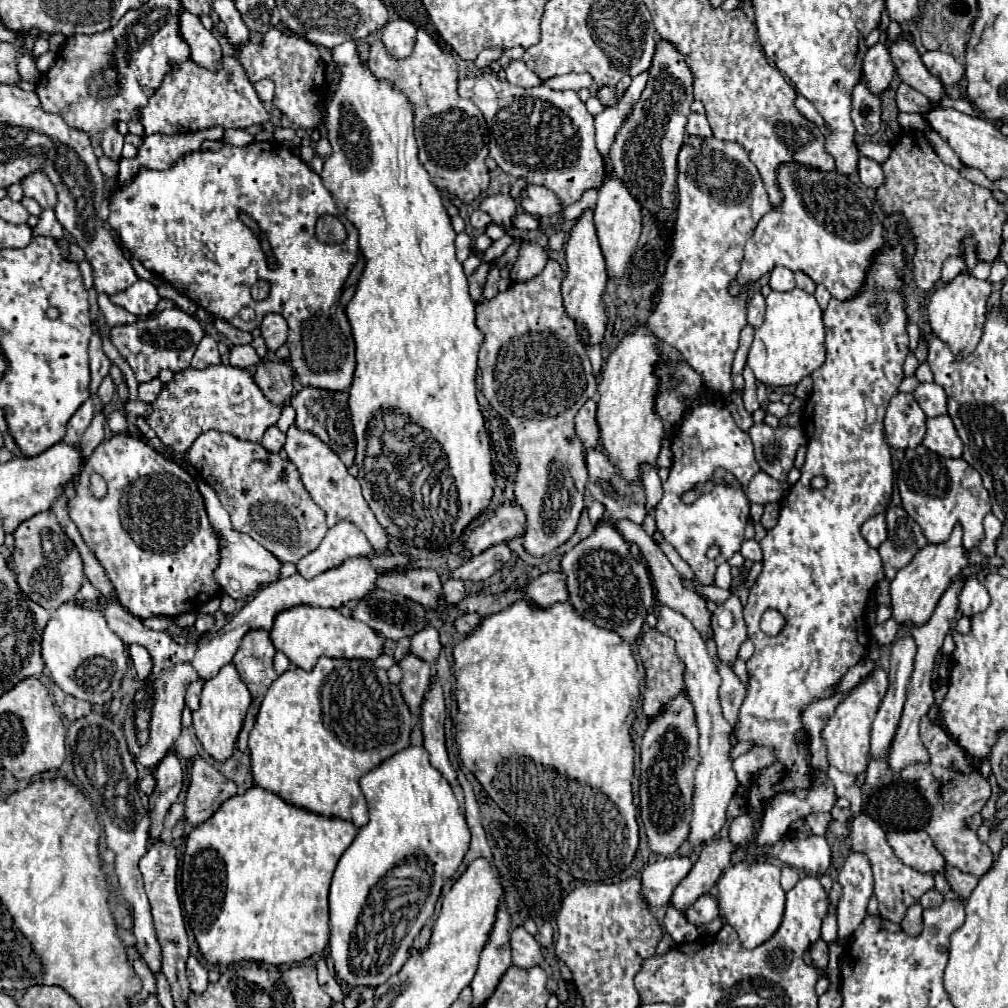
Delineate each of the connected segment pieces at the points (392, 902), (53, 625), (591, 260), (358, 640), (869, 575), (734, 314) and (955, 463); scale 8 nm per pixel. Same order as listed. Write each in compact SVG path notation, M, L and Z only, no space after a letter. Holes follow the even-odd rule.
M408 746L406 750L394 754L392 758L384 760L378 768L370 770L368 774L364 774L360 778L360 788L366 796L366 802L368 802L368 814L370 814L370 822L366 826L362 826L354 838L354 842L350 844L350 848L342 854L338 866L336 866L336 872L334 872L334 878L332 878L332 886L330 886L330 960L332 960L332 966L334 966L334 974L338 980L346 982L348 986L352 988L360 988L360 986L366 986L366 988L376 988L380 984L384 984L390 976L398 974L400 968L404 966L404 962L410 958L410 948L412 948L412 942L414 938L420 934L422 926L426 924L426 920L434 914L434 908L436 908L436 902L442 894L442 886L452 880L454 872L458 870L458 866L462 864L464 860L464 854L468 852L468 842L470 842L470 830L468 830L468 824L466 824L466 818L464 814L460 812L460 804L448 784L446 778L442 778L442 774L430 764L428 760L428 752L422 748L422 746ZM400 864L414 864L416 866L416 880L408 880L408 878L392 878L388 882L382 882L396 866Z
M62 604L48 620L42 632L42 660L50 678L70 696L86 700L94 706L104 706L120 688L128 668L128 654L122 640L108 628L98 610L86 610L76 604Z
M586 208L572 232L568 234L566 240L566 276L562 282L562 296L564 296L564 306L568 310L568 316L574 318L574 322L584 324L590 332L590 342L592 344L600 344L604 338L604 330L606 330L606 306L602 302L602 294L608 282L608 274L606 274L606 262L596 238L596 230L594 230L594 220L592 220L592 210Z
M296 606L286 612L280 612L274 620L270 638L276 646L276 650L284 652L286 658L302 668L312 670L320 656L330 658L360 658L360 660L376 660L382 652L382 638L366 624L344 618L338 610L332 608L314 608L314 606Z
M888 232L884 236L888 242L886 242L886 248L882 248L882 252L876 252L874 254L874 260L870 262L870 268L866 272L866 280L862 284L862 292L858 292L858 296L854 296L854 300L830 300L828 302L828 308L824 310L824 324L826 324L826 362L812 372L812 378L814 378L814 388L812 388L812 394L808 396L806 400L806 408L800 416L800 424L808 436L808 452L806 452L806 462L802 466L802 476L800 480L790 486L790 492L788 496L784 498L782 506L780 506L780 518L778 518L778 524L766 532L766 536L762 538L760 542L760 548L764 552L764 568L762 568L762 574L760 578L756 580L754 588L750 590L750 598L748 598L748 604L744 606L744 620L746 620L746 626L748 626L748 638L754 642L756 646L756 652L754 656L746 662L748 666L748 672L750 672L750 682L748 682L748 694L746 694L746 700L740 708L740 720L736 724L736 738L740 742L744 740L752 740L754 744L764 744L764 746L774 746L776 752L778 752L778 760L776 764L772 766L766 766L764 770L760 770L752 790L750 790L750 798L748 798L748 812L752 816L760 816L764 812L764 808L770 804L770 800L780 794L780 792L790 792L794 788L808 788L810 786L810 778L812 778L812 766L808 762L808 742L798 742L796 738L796 732L802 730L802 722L800 722L800 714L802 710L818 700L818 698L826 698L826 696L832 696L832 686L840 682L840 678L846 674L848 668L852 668L854 664L858 664L866 652L868 652L868 646L870 646L870 634L866 630L866 620L864 620L864 608L866 608L866 602L870 598L870 590L874 588L876 582L884 580L884 570L882 570L882 562L880 562L880 554L876 548L872 548L870 544L866 544L866 540L862 538L860 534L860 528L862 524L878 514L878 512L884 512L888 506L890 506L890 496L892 496L892 484L894 484L894 476L892 476L892 454L890 454L890 446L886 444L886 434L884 434L884 414L886 414L886 406L890 402L892 396L898 394L898 384L902 382L904 378L904 372L902 372L902 364L904 364L904 358L908 354L908 332L906 332L906 298L904 298L904 270L906 270L906 258L904 258L904 246L900 244L900 236L894 234L894 232ZM870 396L872 402L876 404L878 408L878 414L876 414L876 420L874 422L868 422L866 420L866 406L864 406L864 398ZM822 474L826 478L826 486L822 490L814 490L810 488L810 480L814 476ZM766 610L778 610L786 624L784 628L780 630L778 636L768 636L764 632L760 632L760 618L762 618L762 612Z
M684 136L678 152L678 218L674 234L674 250L666 264L662 280L662 296L656 310L648 318L648 328L656 338L676 348L684 360L702 376L704 386L722 398L732 392L732 360L738 348L740 330L746 326L746 308L752 284L744 284L742 292L730 294L730 284L740 272L744 244L754 234L760 218L772 210L768 192L764 190L758 168L750 162L738 142L718 140L716 136Z
M924 446L908 448L898 472L898 490L904 510L920 524L930 544L946 542L956 522L964 526L964 546L968 550L982 540L982 518L990 512L990 496L982 486L980 474L966 460L942 458Z

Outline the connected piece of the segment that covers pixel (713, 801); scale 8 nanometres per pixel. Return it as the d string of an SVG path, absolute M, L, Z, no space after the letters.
M662 606L660 618L656 624L656 630L662 634L668 634L676 642L676 654L684 664L684 684L688 690L688 696L696 708L696 720L698 720L698 730L700 730L700 756L702 762L696 770L696 794L694 794L694 814L690 822L690 836L688 840L692 844L700 842L710 842L716 838L716 834L722 830L726 824L726 808L738 788L736 772L732 768L732 758L730 758L730 736L732 736L732 726L726 722L722 716L720 700L718 700L718 684L722 682L718 676L718 668L714 660L708 654L706 642L702 640L700 632L686 620L680 612L674 612L672 608Z

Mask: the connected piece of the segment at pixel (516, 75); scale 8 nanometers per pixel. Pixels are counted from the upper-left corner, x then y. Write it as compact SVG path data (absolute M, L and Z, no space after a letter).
M510 60L508 62L508 66L506 66L506 80L516 84L516 86L524 86L524 88L542 84L540 78L534 72L530 72L522 60Z

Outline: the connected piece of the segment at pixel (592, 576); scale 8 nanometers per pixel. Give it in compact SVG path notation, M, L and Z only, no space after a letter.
M614 518L600 520L594 532L560 560L572 608L600 628L616 632L634 644L642 632L648 610L654 606L654 588L648 568L630 554L630 542L614 526Z

